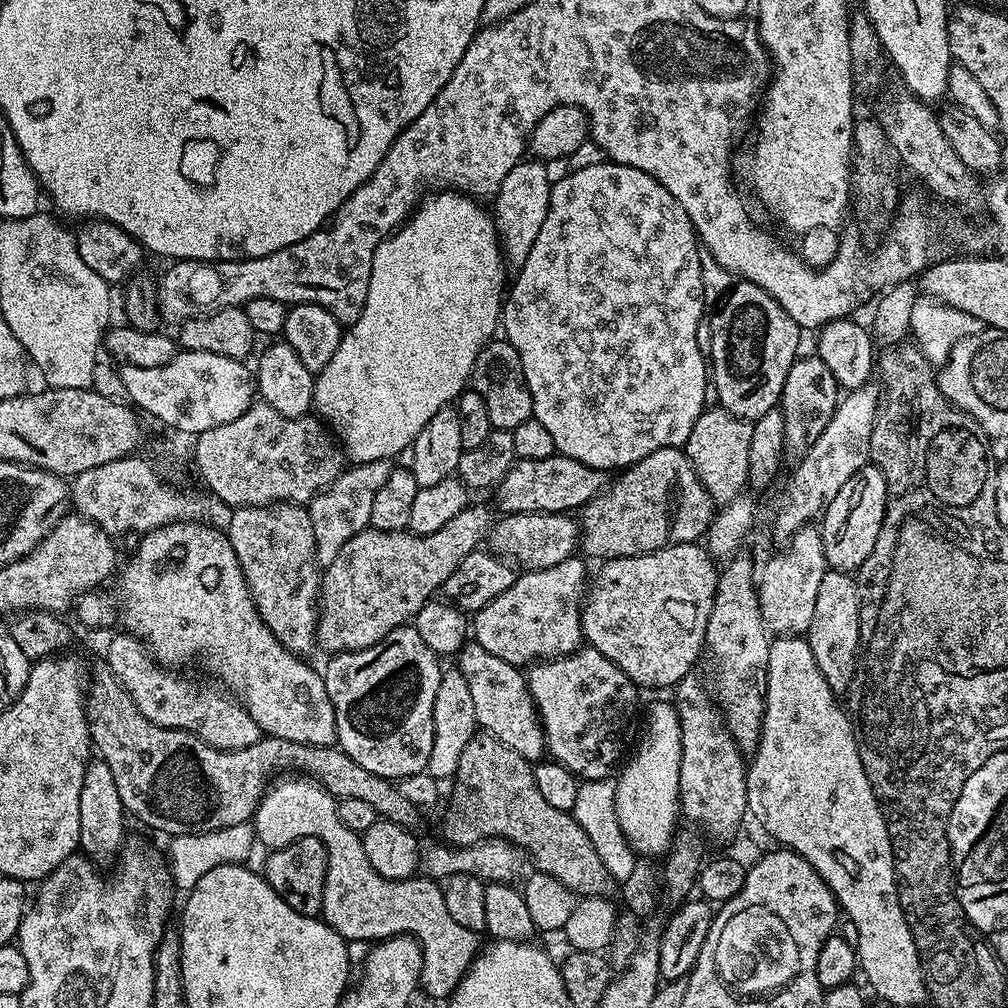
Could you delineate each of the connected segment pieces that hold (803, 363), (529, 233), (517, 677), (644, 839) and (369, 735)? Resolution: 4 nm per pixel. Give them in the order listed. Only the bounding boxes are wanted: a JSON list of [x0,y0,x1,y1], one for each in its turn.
[[779,355,838,458],[494,158,553,270],[458,642,546,762],[615,702,681,857],[322,627,442,782]]

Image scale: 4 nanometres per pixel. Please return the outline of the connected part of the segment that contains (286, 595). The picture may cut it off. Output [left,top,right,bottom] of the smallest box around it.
[226,502,321,654]

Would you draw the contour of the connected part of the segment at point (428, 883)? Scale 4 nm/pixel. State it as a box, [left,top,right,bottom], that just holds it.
[254,774,481,1001]

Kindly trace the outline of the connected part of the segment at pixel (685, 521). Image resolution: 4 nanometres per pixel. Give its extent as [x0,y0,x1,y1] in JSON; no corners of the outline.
[582,447,714,562]

